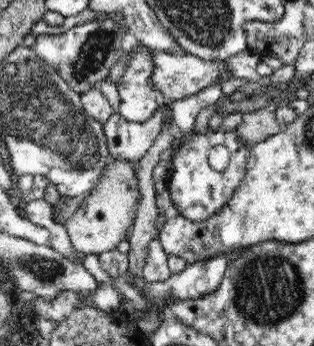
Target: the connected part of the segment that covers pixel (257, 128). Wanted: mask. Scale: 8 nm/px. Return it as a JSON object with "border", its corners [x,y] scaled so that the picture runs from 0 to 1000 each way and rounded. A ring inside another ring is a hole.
{"border":[[[850,312],[783,327],[771,355],[748,370],[748,382],[761,387],[764,402],[806,422],[898,373],[901,364],[889,358],[876,321]]]}

